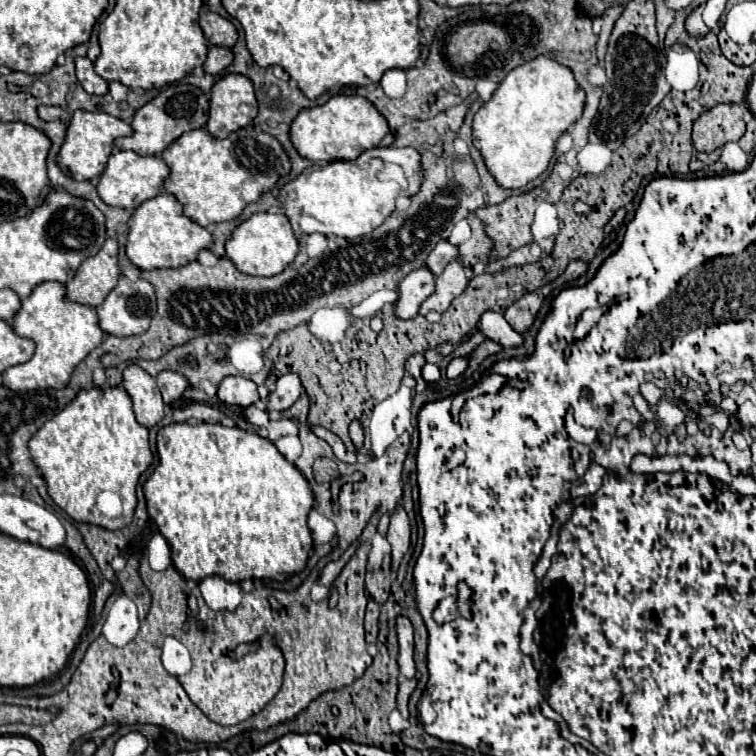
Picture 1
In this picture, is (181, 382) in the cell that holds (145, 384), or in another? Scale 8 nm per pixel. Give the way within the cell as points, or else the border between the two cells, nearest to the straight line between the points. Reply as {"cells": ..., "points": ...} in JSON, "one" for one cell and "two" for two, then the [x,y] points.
{"cells":"two","points":[[156,378],[157,387],[161,392],[164,404],[168,406]]}

